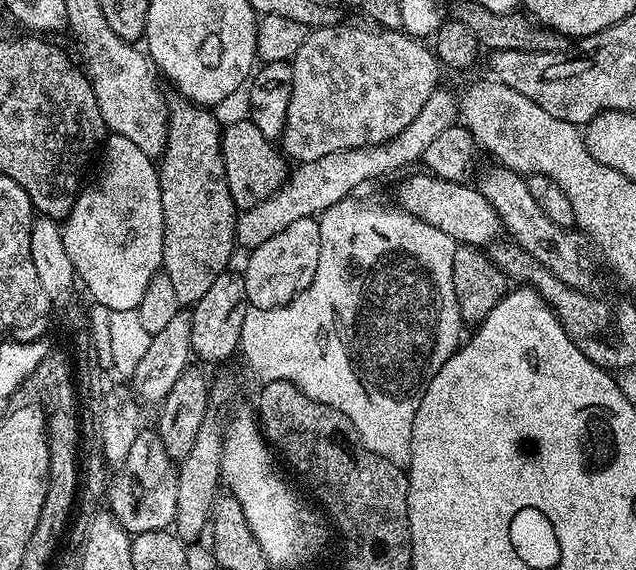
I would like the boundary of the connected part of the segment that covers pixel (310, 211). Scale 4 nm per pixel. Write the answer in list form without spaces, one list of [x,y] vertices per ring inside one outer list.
[[[445,88],[434,90],[432,96],[424,102],[416,119],[393,137],[379,145],[366,145],[360,148],[341,149],[328,152],[317,160],[299,163],[289,173],[286,182],[268,200],[239,213],[235,219],[235,239],[246,250],[251,250],[270,240],[276,232],[282,232],[296,220],[318,215],[332,204],[349,197],[358,186],[380,176],[392,173],[412,162],[417,163],[429,144],[440,136],[444,129],[457,119],[457,101]]]

